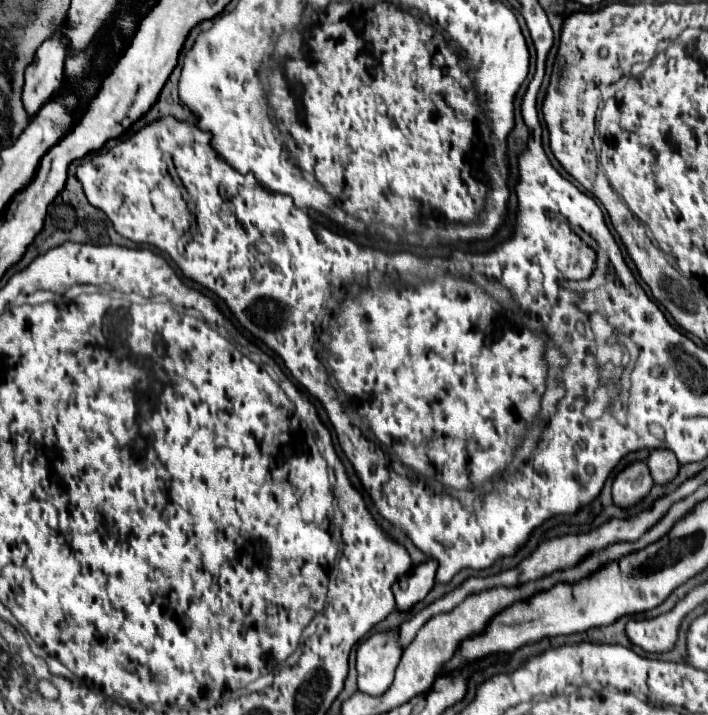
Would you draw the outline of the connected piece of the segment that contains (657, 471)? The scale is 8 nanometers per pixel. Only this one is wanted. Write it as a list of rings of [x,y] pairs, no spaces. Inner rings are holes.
[[[654,448],[648,456],[648,468],[656,484],[670,482],[678,472],[678,460],[668,448]]]

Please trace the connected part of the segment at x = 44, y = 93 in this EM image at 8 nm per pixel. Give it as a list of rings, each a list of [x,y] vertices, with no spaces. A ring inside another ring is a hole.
[[[56,32],[38,48],[34,62],[26,68],[22,100],[30,118],[60,92],[64,80],[64,60],[66,40],[60,32]]]

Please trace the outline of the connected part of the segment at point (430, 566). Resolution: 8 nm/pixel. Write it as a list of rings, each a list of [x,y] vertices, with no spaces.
[[[426,560],[418,566],[414,566],[404,580],[406,580],[404,588],[400,588],[400,580],[392,586],[398,610],[410,610],[414,604],[424,600],[424,596],[434,588],[436,560]]]

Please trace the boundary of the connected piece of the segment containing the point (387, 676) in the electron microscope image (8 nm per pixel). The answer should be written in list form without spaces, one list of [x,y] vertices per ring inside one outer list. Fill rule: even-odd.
[[[398,628],[370,636],[358,648],[358,690],[380,696],[394,680],[394,670],[402,658]]]

